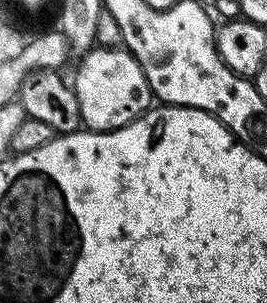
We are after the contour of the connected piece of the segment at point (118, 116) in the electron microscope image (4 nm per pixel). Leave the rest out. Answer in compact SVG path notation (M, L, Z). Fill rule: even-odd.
M124 47L95 48L94 52L89 52L82 58L81 65L77 68L77 77L71 80L71 87L79 102L82 125L95 132L114 132L149 111L149 83L139 62Z

